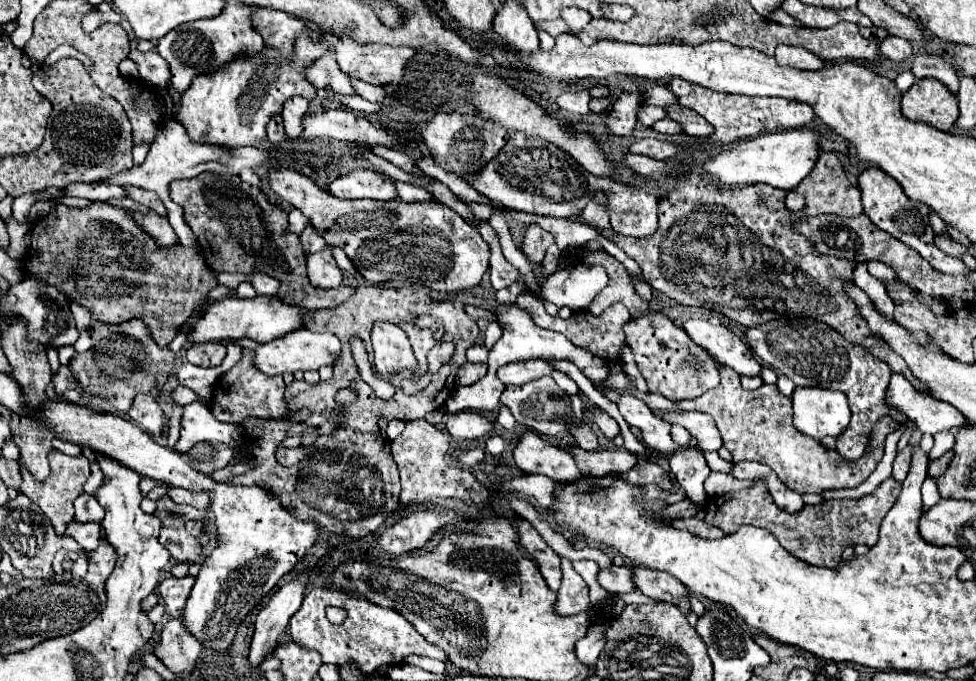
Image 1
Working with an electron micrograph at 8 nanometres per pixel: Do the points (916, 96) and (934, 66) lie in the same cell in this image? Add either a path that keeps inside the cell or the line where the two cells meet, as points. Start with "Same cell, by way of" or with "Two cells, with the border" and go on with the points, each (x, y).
Two cells, with the border (916, 80), (924, 78), (938, 79), (953, 95), (957, 96)

